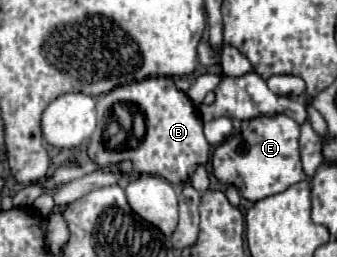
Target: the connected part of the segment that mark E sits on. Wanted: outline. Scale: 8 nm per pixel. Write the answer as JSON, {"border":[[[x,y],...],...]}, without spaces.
{"border":[[[283,114],[271,118],[255,118],[245,130],[219,144],[213,154],[213,172],[221,182],[237,186],[239,194],[251,202],[279,194],[291,184],[307,178],[299,156],[299,124]]]}

